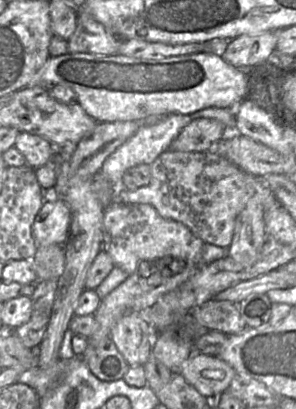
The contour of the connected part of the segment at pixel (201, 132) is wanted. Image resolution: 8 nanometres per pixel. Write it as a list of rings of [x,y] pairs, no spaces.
[[[199,118],[187,125],[172,142],[169,150],[182,152],[207,151],[222,138],[225,125],[215,119]]]

